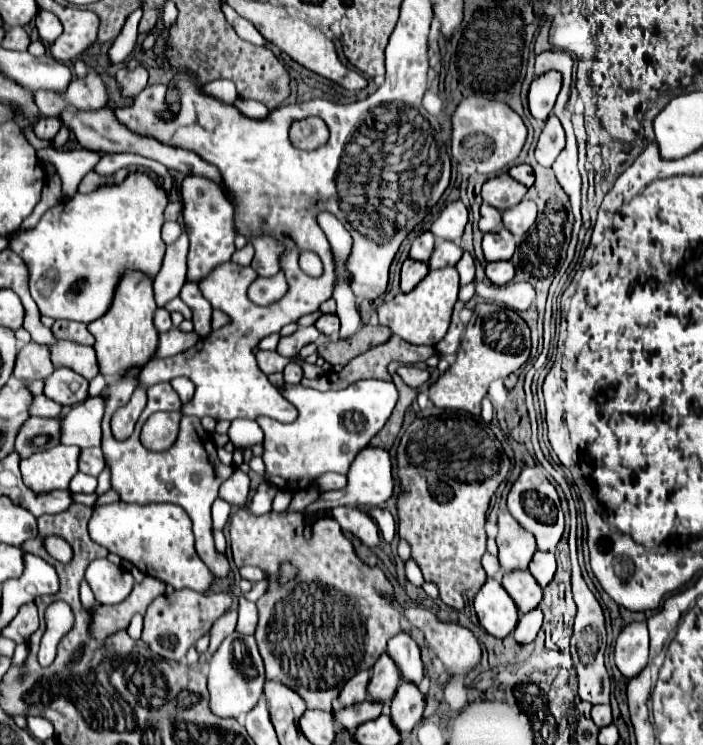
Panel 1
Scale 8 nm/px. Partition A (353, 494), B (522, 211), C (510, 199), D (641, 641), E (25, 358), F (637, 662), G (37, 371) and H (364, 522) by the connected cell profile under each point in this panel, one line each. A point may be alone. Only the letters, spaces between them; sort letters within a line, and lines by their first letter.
A
B
C
D F
E G
H

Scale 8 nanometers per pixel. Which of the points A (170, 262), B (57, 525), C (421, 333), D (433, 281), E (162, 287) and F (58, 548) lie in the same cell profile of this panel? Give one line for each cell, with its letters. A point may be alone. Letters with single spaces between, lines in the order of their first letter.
A E
B
C D
F

